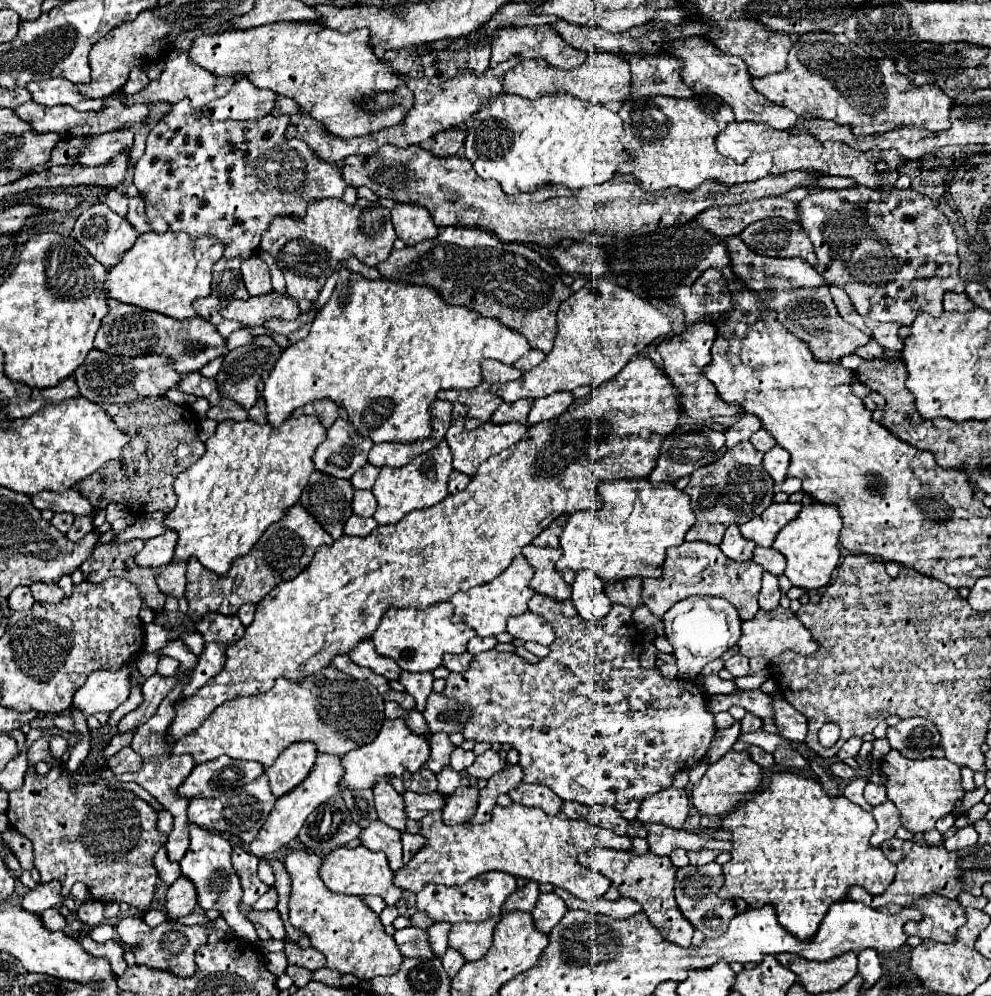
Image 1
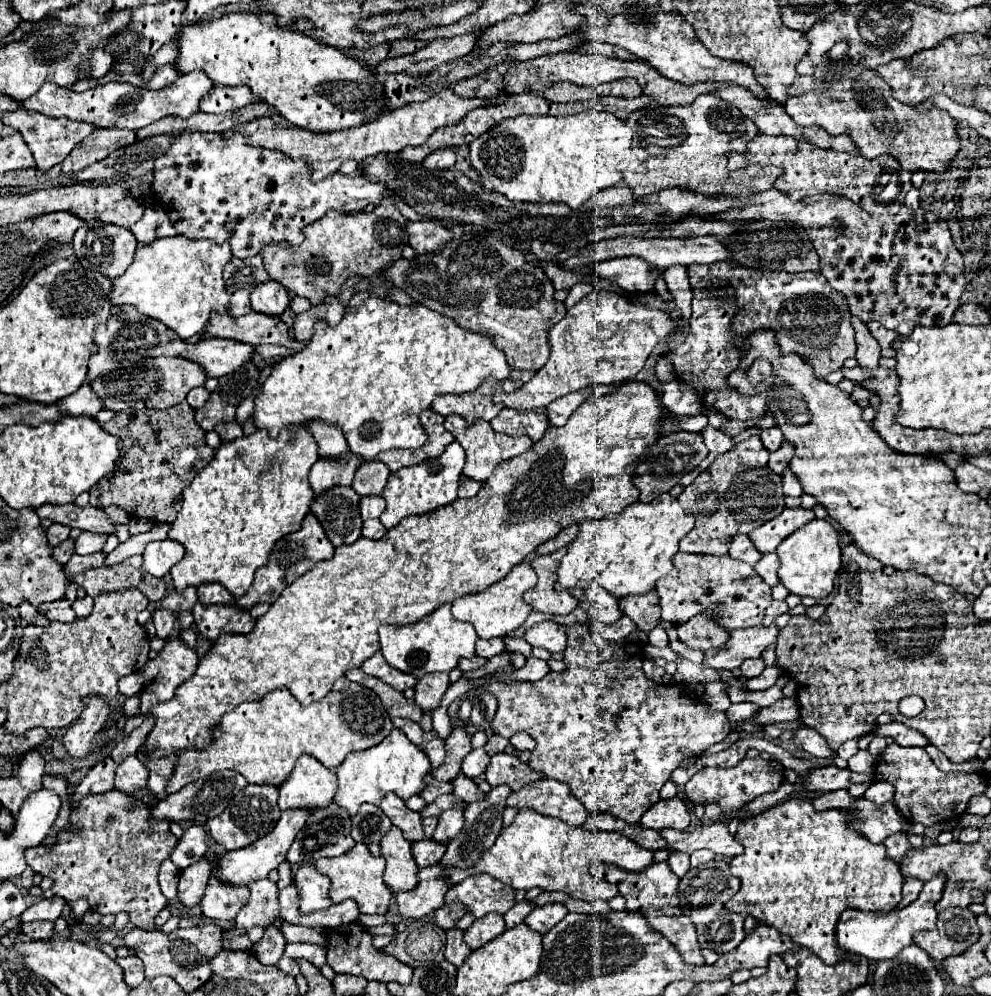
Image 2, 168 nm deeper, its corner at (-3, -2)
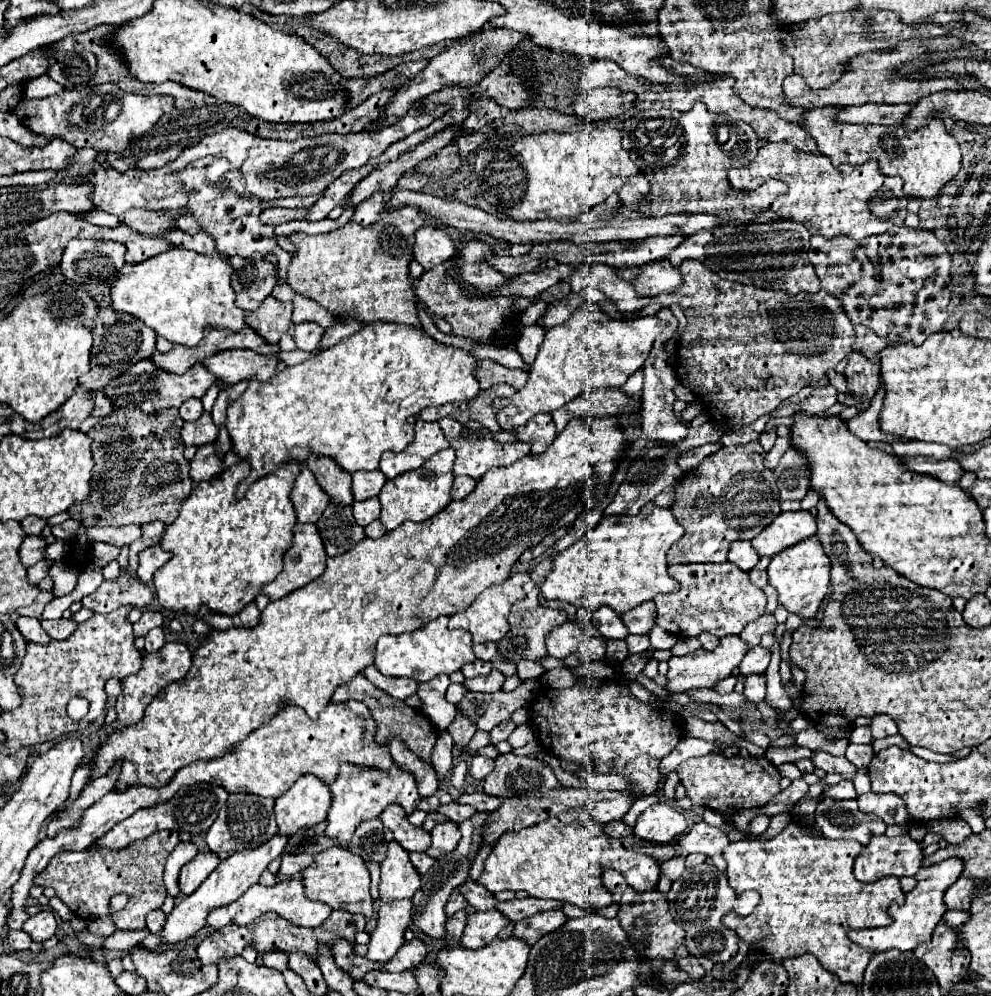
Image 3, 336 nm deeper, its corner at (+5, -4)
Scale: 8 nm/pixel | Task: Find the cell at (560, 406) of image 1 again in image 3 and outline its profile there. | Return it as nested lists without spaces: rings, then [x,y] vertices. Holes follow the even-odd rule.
[[[601,389],[601,391],[587,391],[585,395],[577,395],[577,399],[571,399],[569,403],[565,403],[565,407],[553,411],[551,417],[559,433],[573,417],[619,415],[619,413],[635,411],[637,407],[639,407],[637,399],[627,397],[619,389]]]

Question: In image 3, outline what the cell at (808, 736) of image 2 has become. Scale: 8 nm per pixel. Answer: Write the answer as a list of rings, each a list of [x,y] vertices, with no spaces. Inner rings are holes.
[[[813,751],[811,755],[811,761],[815,767],[827,771],[827,773],[841,773],[845,779],[853,779],[857,767],[851,765],[845,757],[835,757],[835,755],[829,755],[825,751]]]

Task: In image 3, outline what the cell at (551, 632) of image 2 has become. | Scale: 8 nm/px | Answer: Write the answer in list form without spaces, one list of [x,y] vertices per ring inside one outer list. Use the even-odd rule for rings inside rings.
[[[563,623],[561,627],[555,627],[547,635],[547,639],[545,639],[547,655],[563,659],[563,657],[575,653],[577,647],[579,647],[579,643],[583,643],[583,641],[585,641],[585,635],[583,635],[583,631],[577,625]]]

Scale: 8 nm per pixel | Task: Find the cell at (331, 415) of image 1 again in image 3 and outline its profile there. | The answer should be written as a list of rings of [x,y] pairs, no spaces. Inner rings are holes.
[[[309,455],[309,459],[305,461],[305,465],[313,471],[313,475],[317,477],[317,481],[321,483],[321,487],[331,495],[333,503],[353,503],[353,495],[351,495],[351,473],[341,471],[341,467],[337,467],[337,463],[325,455]]]

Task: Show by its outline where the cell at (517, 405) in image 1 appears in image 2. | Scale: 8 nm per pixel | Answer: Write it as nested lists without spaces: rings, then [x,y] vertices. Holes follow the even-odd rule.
[[[503,409],[491,423],[497,433],[505,433],[509,437],[529,435],[533,441],[541,441],[545,431],[549,429],[549,419],[545,409],[531,409],[531,411],[515,411]]]

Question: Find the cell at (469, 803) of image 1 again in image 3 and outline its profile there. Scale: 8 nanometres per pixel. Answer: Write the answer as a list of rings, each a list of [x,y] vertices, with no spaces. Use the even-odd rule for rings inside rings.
[[[453,821],[437,823],[435,829],[431,831],[431,845],[427,849],[427,855],[433,859],[439,859],[447,855],[449,851],[453,851],[459,839],[461,839],[461,831]]]

